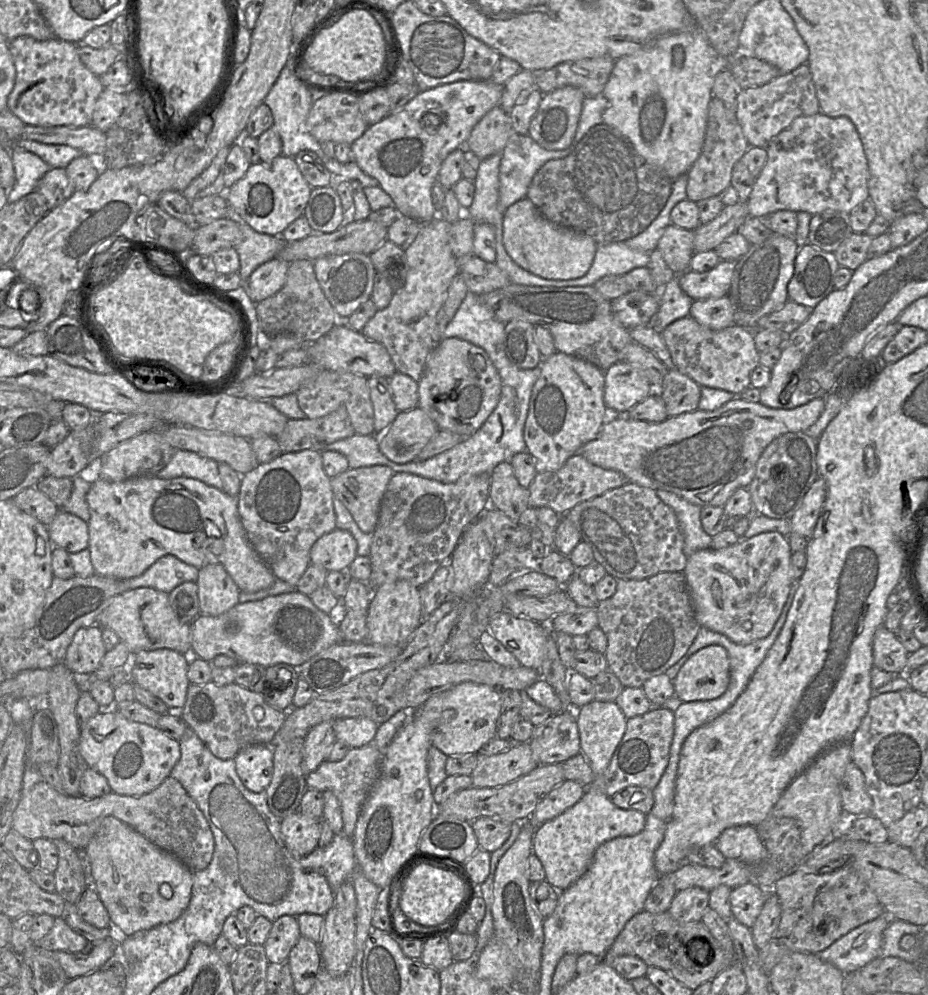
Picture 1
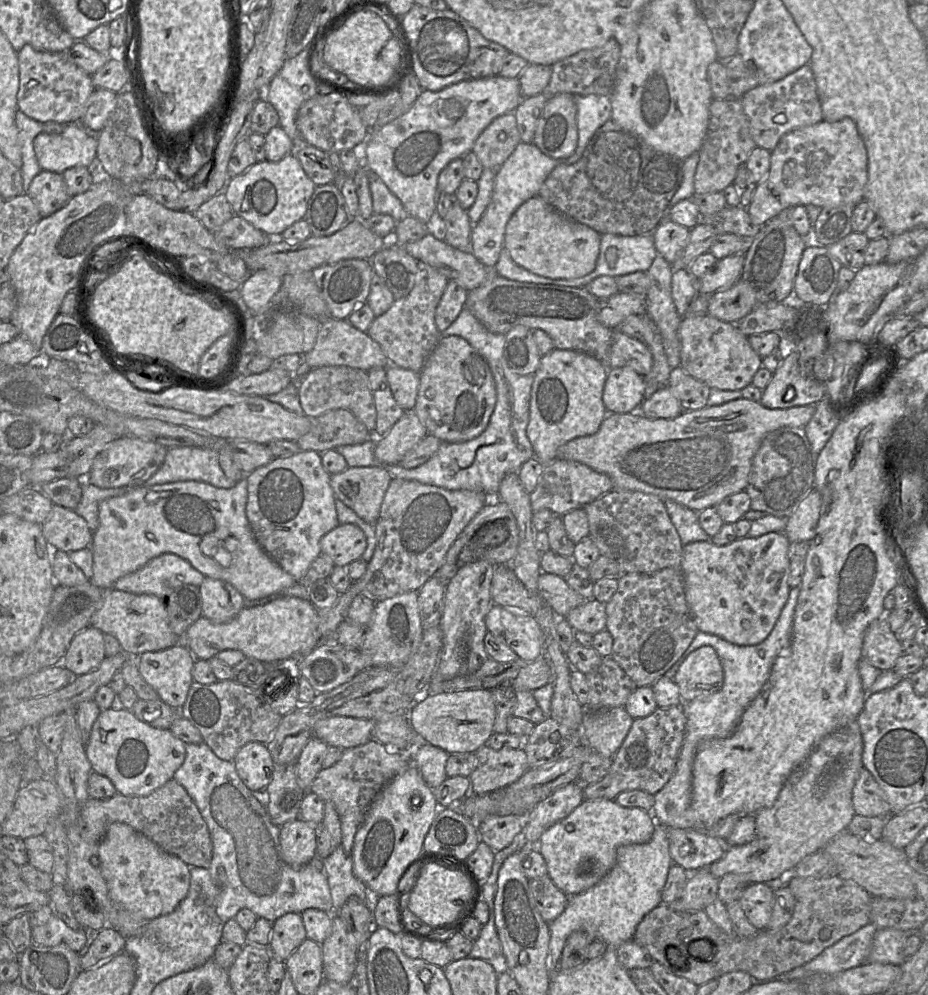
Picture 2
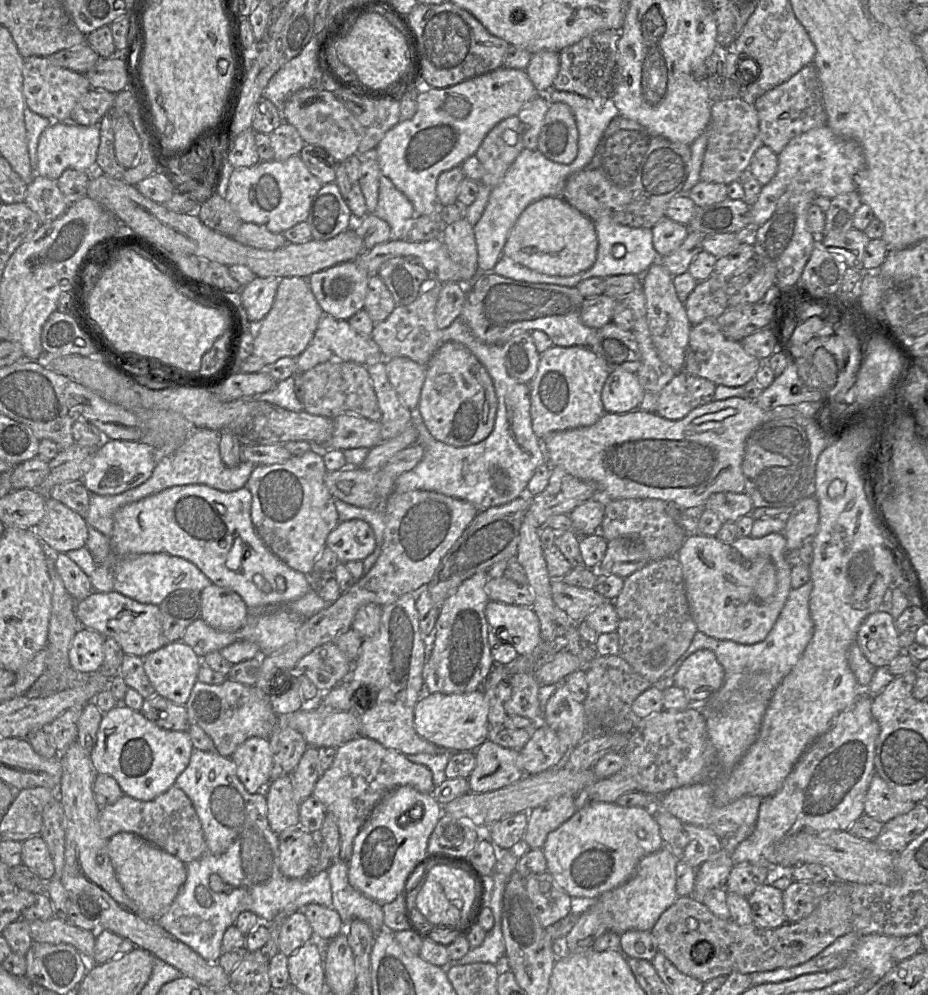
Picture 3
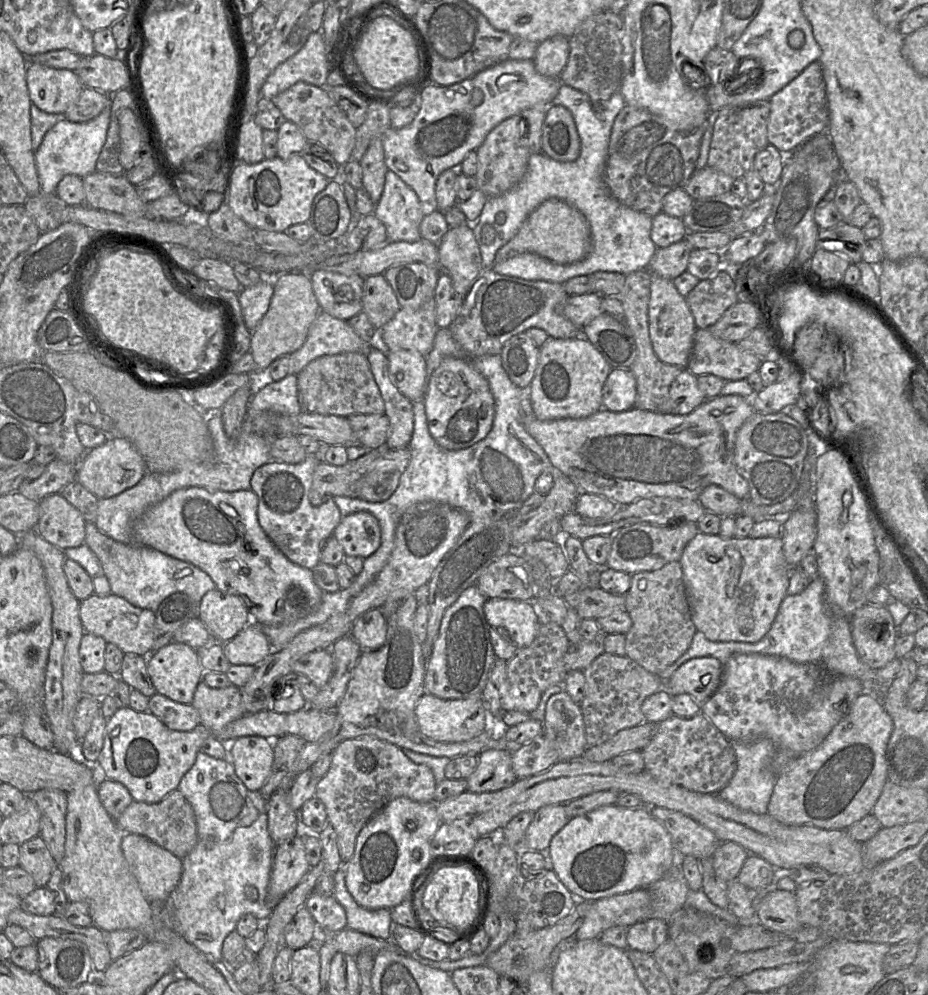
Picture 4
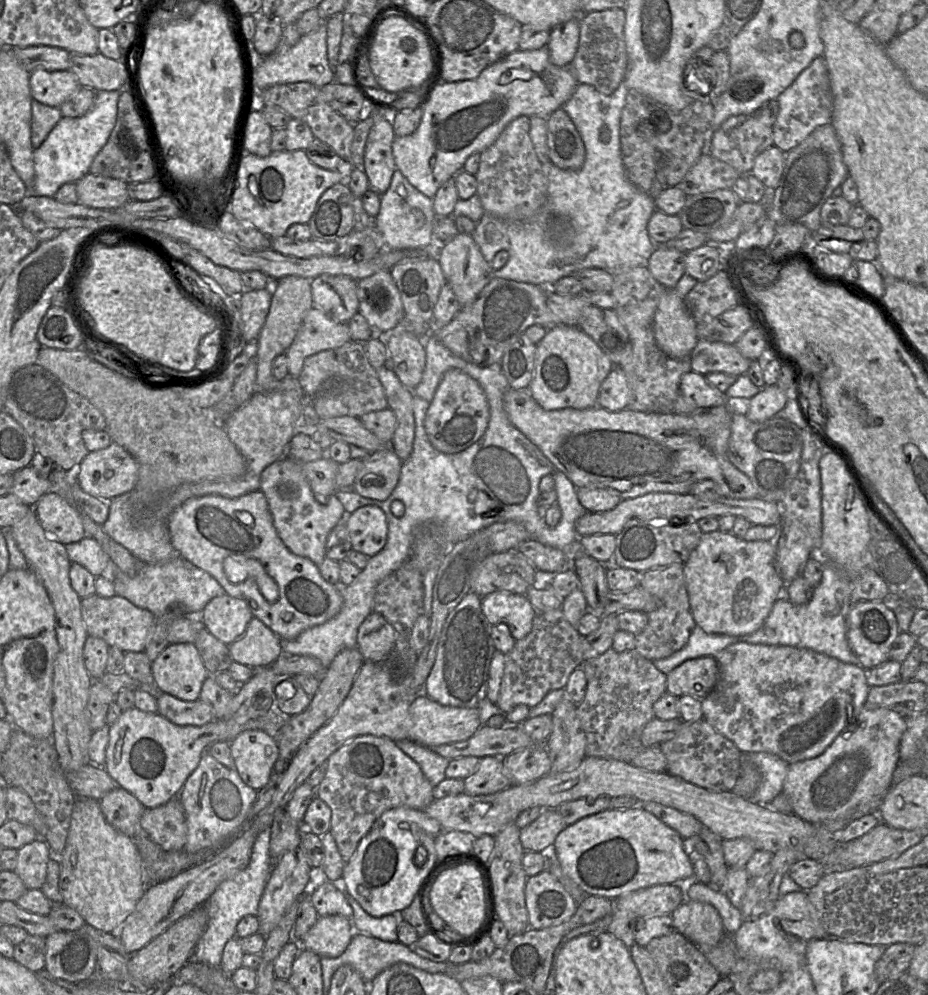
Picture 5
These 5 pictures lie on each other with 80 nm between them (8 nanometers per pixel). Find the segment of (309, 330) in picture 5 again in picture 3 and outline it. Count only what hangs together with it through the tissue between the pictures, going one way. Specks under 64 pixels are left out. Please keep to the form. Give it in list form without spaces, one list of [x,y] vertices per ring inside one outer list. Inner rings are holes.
[[[323,315],[307,348],[296,358],[298,372],[305,372],[318,364],[331,361],[351,361],[365,366],[385,360],[381,350],[372,337],[364,336],[355,331],[348,320],[336,319]]]

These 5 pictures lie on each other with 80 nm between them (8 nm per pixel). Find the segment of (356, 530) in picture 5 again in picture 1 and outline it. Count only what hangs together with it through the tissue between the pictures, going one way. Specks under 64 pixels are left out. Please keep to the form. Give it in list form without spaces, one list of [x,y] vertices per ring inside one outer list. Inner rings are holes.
[[[334,529],[322,535],[310,550],[310,563],[323,567],[327,572],[342,571],[346,572],[350,564],[357,556],[357,541],[347,530]]]

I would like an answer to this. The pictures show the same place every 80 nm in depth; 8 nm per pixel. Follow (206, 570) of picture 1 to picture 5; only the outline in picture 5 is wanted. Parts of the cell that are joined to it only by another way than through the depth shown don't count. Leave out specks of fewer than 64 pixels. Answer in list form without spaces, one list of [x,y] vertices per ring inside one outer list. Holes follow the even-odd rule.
[[[225,594],[211,599],[199,618],[211,635],[229,646],[244,634],[253,615],[245,601]]]

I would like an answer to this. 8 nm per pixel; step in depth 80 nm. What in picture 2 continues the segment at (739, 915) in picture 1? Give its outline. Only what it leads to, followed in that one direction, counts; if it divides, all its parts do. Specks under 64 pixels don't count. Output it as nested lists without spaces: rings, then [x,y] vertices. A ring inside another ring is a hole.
[[[751,883],[738,900],[750,923],[758,930],[765,930],[770,922],[774,891],[766,883]]]

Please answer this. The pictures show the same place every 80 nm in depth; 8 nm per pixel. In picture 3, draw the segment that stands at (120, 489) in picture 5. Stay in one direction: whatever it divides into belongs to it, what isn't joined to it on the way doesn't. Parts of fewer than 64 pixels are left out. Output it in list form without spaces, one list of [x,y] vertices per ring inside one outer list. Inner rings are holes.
[[[104,439],[90,458],[82,482],[91,494],[121,494],[150,478],[158,456],[150,445],[141,441]]]

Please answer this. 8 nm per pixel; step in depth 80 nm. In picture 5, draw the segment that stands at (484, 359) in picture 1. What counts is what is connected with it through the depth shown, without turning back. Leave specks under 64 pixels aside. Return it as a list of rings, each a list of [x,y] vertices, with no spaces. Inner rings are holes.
[[[459,369],[445,372],[425,416],[424,427],[432,446],[445,454],[464,451],[485,433],[490,418],[489,404],[479,383]]]

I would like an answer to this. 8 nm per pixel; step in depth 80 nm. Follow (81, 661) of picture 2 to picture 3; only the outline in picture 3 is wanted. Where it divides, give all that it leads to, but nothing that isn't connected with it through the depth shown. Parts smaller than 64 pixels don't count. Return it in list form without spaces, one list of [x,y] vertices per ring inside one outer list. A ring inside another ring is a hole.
[[[79,628],[69,650],[70,667],[86,673],[100,671],[104,665],[105,637],[87,628]]]

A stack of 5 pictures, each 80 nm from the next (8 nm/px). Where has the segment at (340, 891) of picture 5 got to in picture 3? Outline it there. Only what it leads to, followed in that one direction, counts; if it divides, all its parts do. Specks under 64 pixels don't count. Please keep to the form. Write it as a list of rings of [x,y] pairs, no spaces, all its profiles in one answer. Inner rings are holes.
[[[312,903],[304,907],[303,913],[313,930],[315,939],[321,943],[327,943],[345,931],[340,915],[333,908]]]

